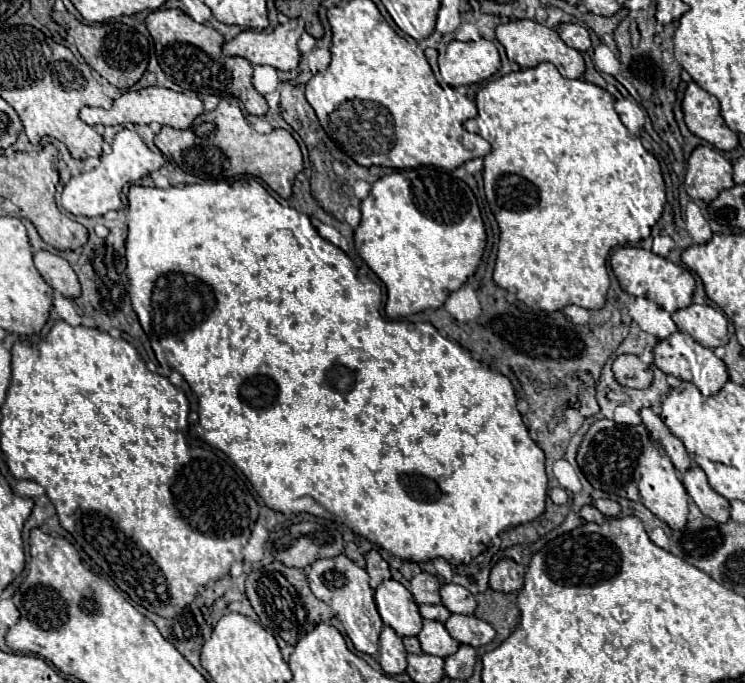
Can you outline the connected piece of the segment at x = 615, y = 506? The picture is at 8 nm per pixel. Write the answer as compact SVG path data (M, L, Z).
M603 498L595 502L595 508L597 508L603 516L607 516L607 518L615 518L615 516L619 516L619 512L621 512L619 502L615 502L615 500L603 500Z

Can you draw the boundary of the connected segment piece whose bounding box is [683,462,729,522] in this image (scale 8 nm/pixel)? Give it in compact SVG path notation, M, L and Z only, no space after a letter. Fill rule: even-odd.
M695 462L683 474L683 486L707 518L713 518L715 522L729 520L729 502L709 486L705 472Z

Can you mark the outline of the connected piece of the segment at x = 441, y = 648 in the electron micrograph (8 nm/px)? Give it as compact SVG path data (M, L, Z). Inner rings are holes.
M423 620L423 628L417 638L419 638L425 654L433 654L433 656L441 656L441 658L455 654L459 648L459 642L455 638L451 638L447 628L437 620Z

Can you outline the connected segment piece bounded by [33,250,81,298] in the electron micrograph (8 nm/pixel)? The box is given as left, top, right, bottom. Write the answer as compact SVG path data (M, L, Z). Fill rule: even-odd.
M37 252L33 256L35 266L39 270L39 274L45 278L45 282L61 292L67 298L79 298L81 296L81 284L77 280L77 274L73 272L73 268L69 266L67 260L63 260L61 256L55 256L51 252Z

